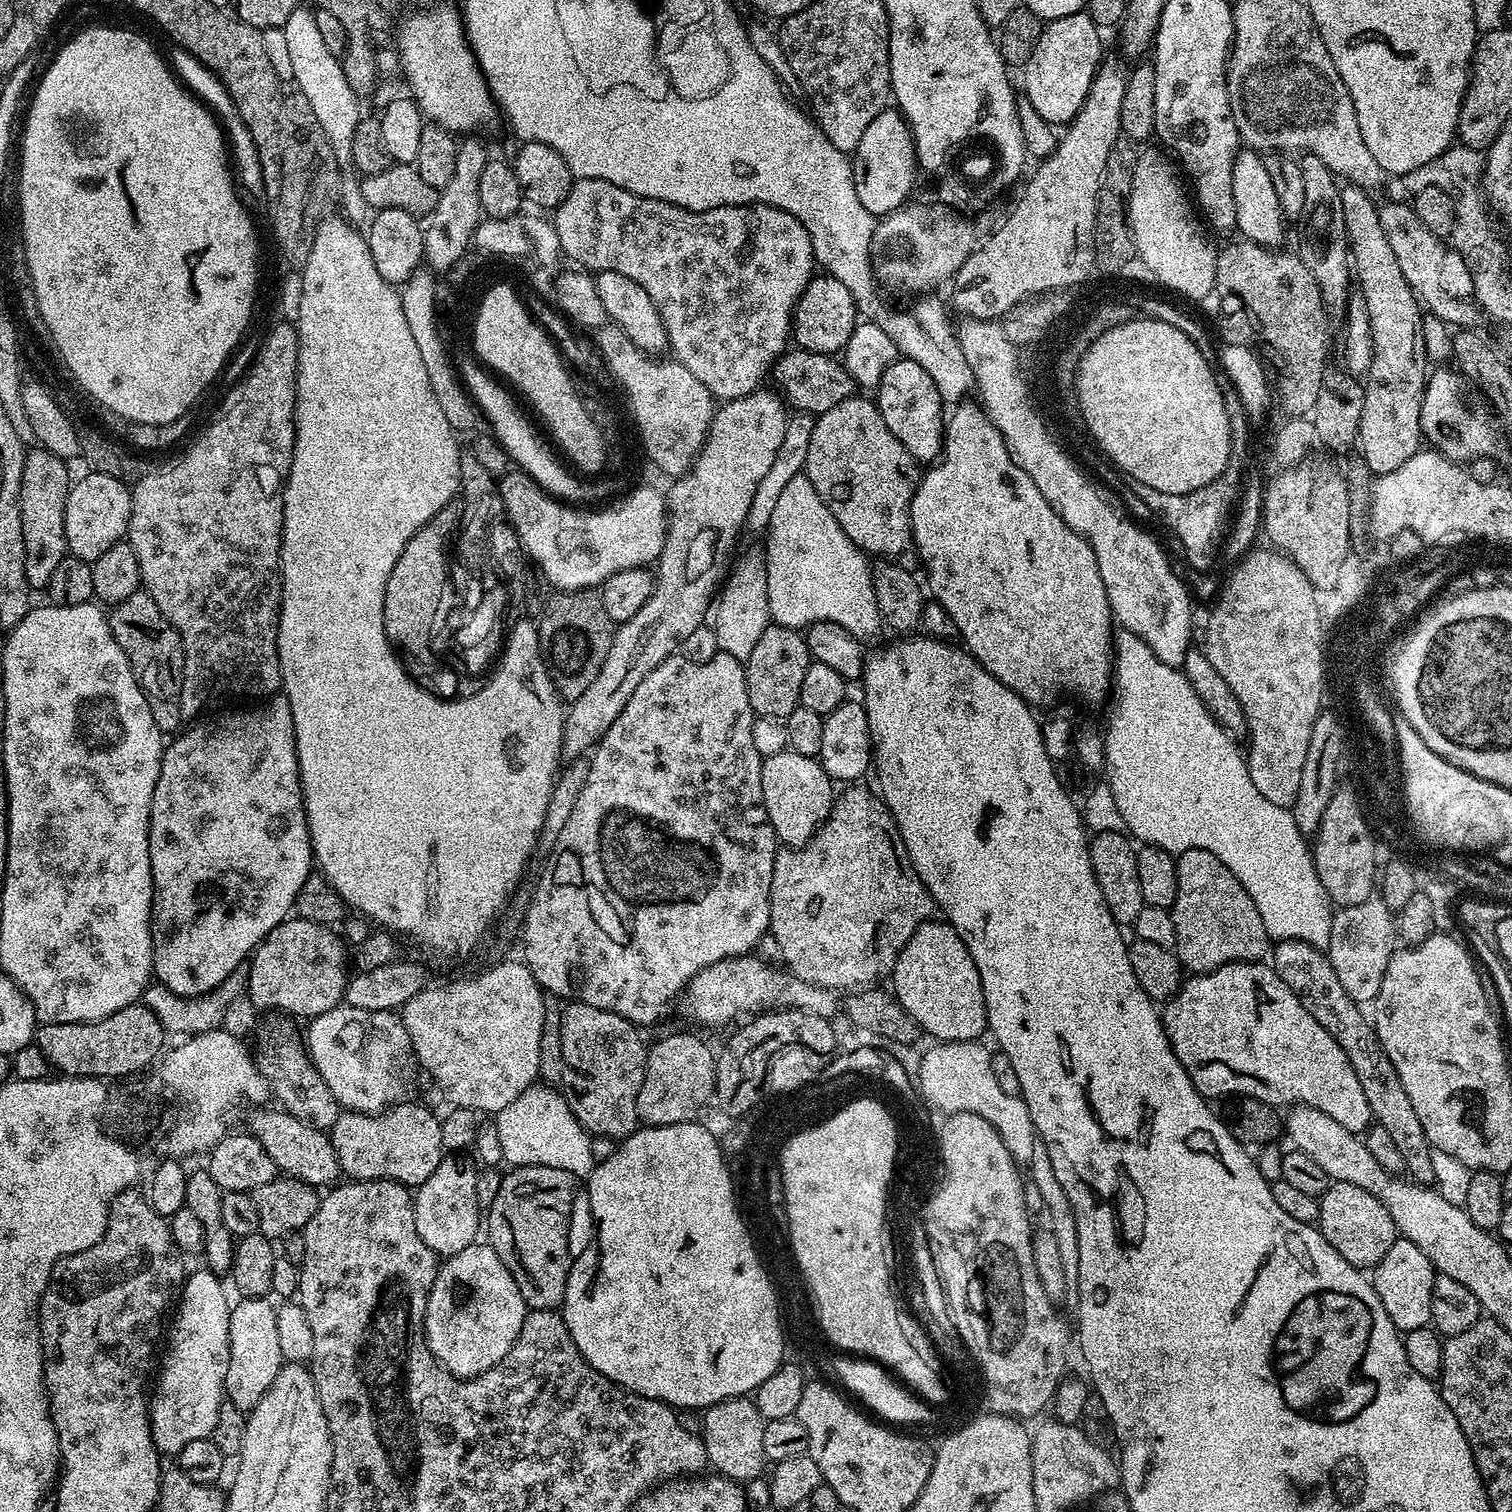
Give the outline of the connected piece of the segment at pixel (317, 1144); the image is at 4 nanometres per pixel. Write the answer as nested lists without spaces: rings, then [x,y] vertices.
[[[260,1106],[253,1112],[256,1113],[252,1116],[250,1134],[258,1138],[258,1142],[262,1142],[266,1154],[274,1158],[277,1169],[283,1175],[293,1176],[296,1180],[313,1186],[331,1185],[341,1175],[340,1163],[327,1131],[306,1126],[306,1122],[276,1106]]]

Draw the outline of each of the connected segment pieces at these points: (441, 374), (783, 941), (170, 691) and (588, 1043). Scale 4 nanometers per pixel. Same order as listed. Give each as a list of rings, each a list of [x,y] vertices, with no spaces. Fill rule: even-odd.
[[[417,272],[407,281],[401,289],[401,300],[403,302],[403,313],[406,314],[406,320],[409,323],[410,334],[417,343],[418,350],[421,351],[422,364],[426,367],[427,378],[430,380],[431,390],[434,392],[434,398],[438,401],[438,406],[442,409],[447,422],[450,423],[453,431],[456,432],[477,432],[479,435],[489,435],[491,428],[488,420],[480,414],[475,401],[472,400],[463,383],[459,380],[455,367],[451,366],[448,346],[440,346],[436,330],[434,330],[434,316],[432,316],[432,299],[434,288],[436,286],[435,277],[428,272]]]
[[[848,786],[844,793],[837,795],[832,801],[832,809],[824,823],[806,842],[802,848],[791,849],[781,847],[774,858],[774,874],[770,882],[770,940],[776,943],[780,956],[785,960],[787,971],[791,975],[801,979],[802,982],[812,983],[814,987],[835,989],[840,994],[856,994],[863,989],[870,989],[881,983],[880,979],[891,977],[892,967],[898,962],[898,954],[910,942],[914,930],[933,915],[934,905],[932,896],[926,890],[926,886],[918,878],[914,866],[910,862],[910,854],[906,854],[906,846],[900,837],[900,831],[892,813],[884,805],[883,799],[877,798],[868,788],[856,788],[860,786]]]
[[[143,590],[111,605],[107,618],[110,630],[118,646],[122,646],[122,654],[126,654],[134,678],[146,698],[146,706],[150,706],[154,726],[158,726],[161,733],[175,733],[182,724],[180,699],[184,677],[184,644],[180,641],[178,630],[170,626],[162,610],[158,610],[154,598],[150,598]]]
[[[568,1002],[560,1014],[560,1037],[562,1038],[562,1062],[564,1063],[563,1087],[568,1087],[566,1099],[574,1118],[593,1137],[608,1137],[612,1141],[631,1136],[641,1123],[638,1106],[638,1090],[642,1090],[642,1078],[646,1074],[648,1048],[639,1036],[637,1025],[631,1024],[613,1012],[598,1010],[594,1006]]]

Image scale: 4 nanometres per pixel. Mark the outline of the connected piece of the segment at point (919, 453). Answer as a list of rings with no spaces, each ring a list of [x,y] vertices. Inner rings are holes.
[[[897,358],[890,366],[886,366],[880,385],[874,389],[874,403],[890,434],[894,434],[894,438],[906,446],[906,450],[917,462],[932,462],[939,457],[944,447],[946,408],[930,374],[926,374],[918,362]]]

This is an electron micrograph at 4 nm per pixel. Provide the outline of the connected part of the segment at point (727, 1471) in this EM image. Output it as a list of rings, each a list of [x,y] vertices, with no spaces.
[[[735,1396],[703,1409],[702,1439],[708,1455],[708,1464],[728,1480],[747,1482],[763,1477],[766,1457],[762,1450],[762,1430],[766,1421],[758,1414],[755,1399]]]

